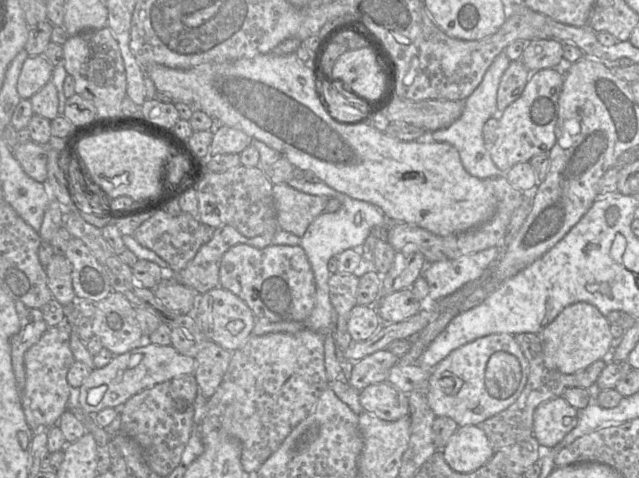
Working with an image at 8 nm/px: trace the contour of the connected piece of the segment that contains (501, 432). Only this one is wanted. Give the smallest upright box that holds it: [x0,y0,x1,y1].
[480,333,609,450]

